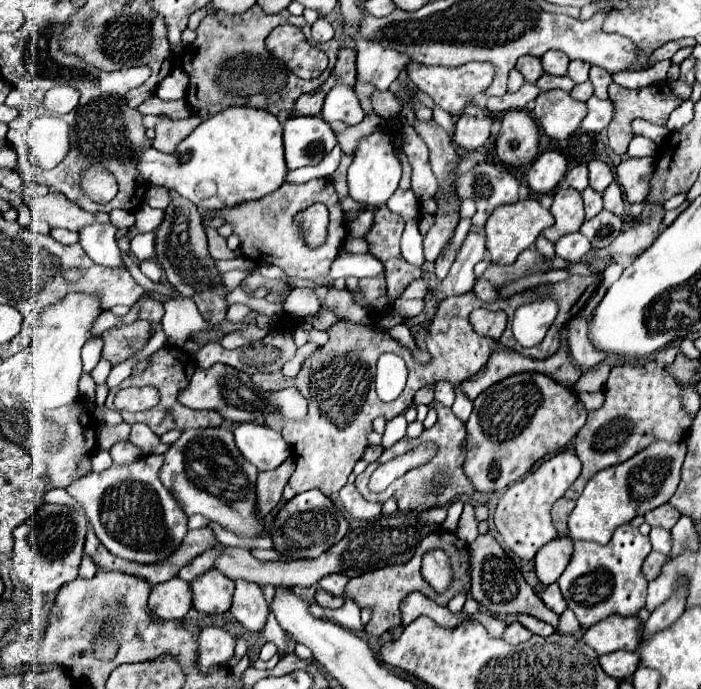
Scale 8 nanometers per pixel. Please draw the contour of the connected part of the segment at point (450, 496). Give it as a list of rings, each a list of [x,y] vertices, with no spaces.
[[[435,403],[435,411],[437,411],[439,419],[437,419],[437,423],[435,423],[431,429],[425,429],[425,431],[421,433],[421,437],[417,437],[417,439],[403,439],[399,445],[395,445],[395,447],[391,447],[391,449],[387,449],[387,451],[383,453],[383,455],[401,453],[401,451],[413,449],[415,445],[419,445],[419,443],[423,443],[423,441],[435,441],[435,443],[439,445],[439,451],[437,451],[435,459],[433,459],[431,463],[427,463],[427,465],[423,465],[423,467],[417,467],[417,469],[409,471],[407,475],[399,477],[399,479],[393,481],[383,493],[375,493],[375,495],[373,495],[373,493],[369,491],[369,487],[367,487],[367,481],[369,481],[369,477],[371,477],[371,473],[379,467],[379,463],[383,463],[383,457],[379,457],[379,461],[367,465],[367,469],[365,469],[361,475],[357,475],[357,489],[359,489],[359,493],[361,493],[365,499],[383,503],[383,501],[387,501],[387,499],[393,497],[393,499],[397,501],[397,505],[399,505],[401,511],[415,511],[415,509],[443,507],[445,503],[455,501],[459,495],[473,495],[473,493],[475,493],[471,481],[469,481],[469,479],[465,477],[465,473],[463,473],[463,461],[465,461],[465,423],[459,421],[459,419],[453,415],[453,411],[451,411],[449,407],[443,407],[441,403]]]

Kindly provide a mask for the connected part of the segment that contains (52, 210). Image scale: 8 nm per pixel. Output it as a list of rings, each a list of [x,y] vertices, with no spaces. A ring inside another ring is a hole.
[[[27,193],[27,203],[31,213],[35,213],[39,219],[47,221],[49,227],[63,227],[69,231],[79,231],[85,225],[91,223],[109,223],[107,213],[87,213],[75,203],[71,203],[65,195],[45,195],[45,197],[31,197]]]

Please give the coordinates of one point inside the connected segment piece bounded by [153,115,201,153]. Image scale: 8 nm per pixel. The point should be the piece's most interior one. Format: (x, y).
(170, 133)

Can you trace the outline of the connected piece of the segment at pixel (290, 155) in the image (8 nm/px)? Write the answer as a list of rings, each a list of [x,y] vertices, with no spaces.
[[[293,117],[283,125],[285,161],[289,169],[317,165],[335,147],[331,127],[319,117]]]

